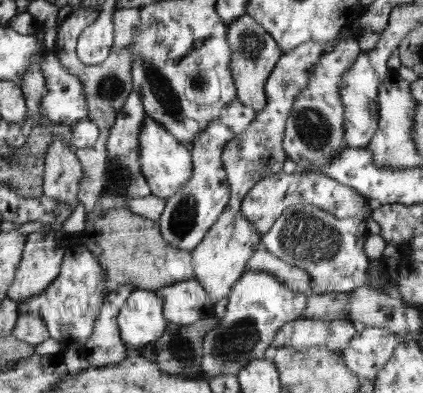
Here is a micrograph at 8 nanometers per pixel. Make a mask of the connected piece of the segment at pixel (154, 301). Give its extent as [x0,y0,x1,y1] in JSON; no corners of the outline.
[117,290,168,354]

